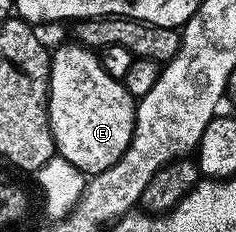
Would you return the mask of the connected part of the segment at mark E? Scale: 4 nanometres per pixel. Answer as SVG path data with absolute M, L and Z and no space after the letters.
M70 43L51 53L51 89L47 93L47 114L55 140L55 151L84 175L94 175L113 167L131 146L135 126L136 98L129 95L122 81L113 79L101 67L98 56L84 45Z

